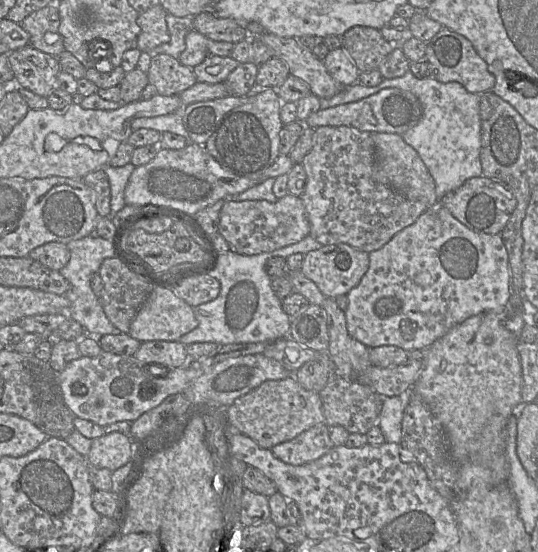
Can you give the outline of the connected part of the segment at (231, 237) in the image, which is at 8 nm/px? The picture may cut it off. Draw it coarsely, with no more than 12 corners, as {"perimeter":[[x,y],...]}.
{"perimeter":[[302,199],[225,201],[218,232],[257,255],[309,235]]}

